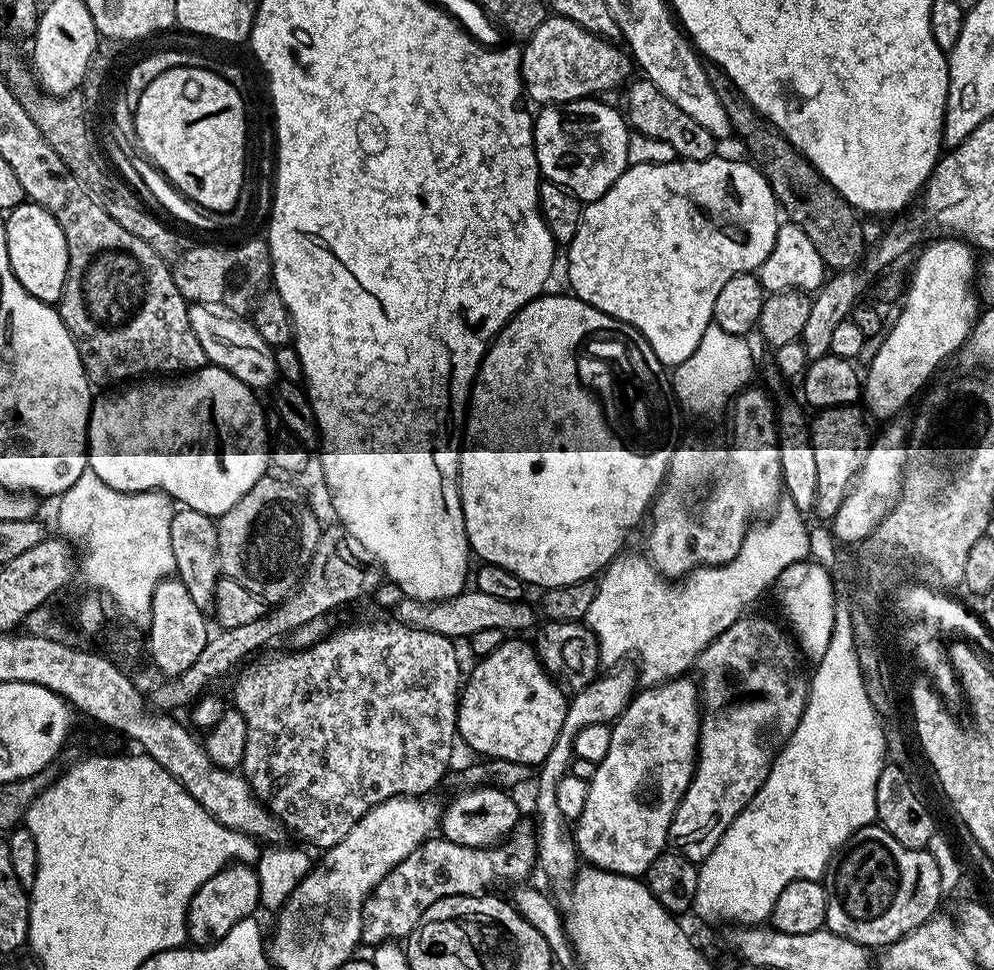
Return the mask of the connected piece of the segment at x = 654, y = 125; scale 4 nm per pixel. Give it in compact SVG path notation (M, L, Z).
M643 78L636 79L627 85L629 88L626 120L633 133L641 132L642 135L649 136L660 144L669 144L676 151L673 153L681 160L709 160L710 157L717 155L717 137L712 136L710 130L706 130L706 126L694 122L690 114L678 110L678 106L670 102L670 98L662 94L662 90L658 90L658 86Z

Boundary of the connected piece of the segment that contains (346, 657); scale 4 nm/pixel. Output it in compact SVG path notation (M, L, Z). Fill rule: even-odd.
M395 618L376 620L372 625L360 624L358 626L348 626L338 632L336 632L336 630L331 631L327 636L316 641L314 644L297 649L296 651L298 652L264 658L260 664L250 667L237 678L236 685L232 688L232 700L236 703L233 705L235 711L240 712L242 718L246 720L246 750L244 751L242 775L244 779L248 781L248 785L252 787L252 793L254 793L262 803L267 804L269 812L284 825L289 833L297 832L306 843L313 844L314 847L318 848L317 850L325 850L342 842L346 834L349 834L350 830L353 829L354 824L357 823L367 811L378 806L379 803L386 802L387 799L394 798L395 796L425 797L428 793L431 793L428 792L431 788L439 786L440 779L447 774L448 763L452 760L452 743L457 743L458 740L458 733L456 731L456 705L462 691L462 672L460 676L460 656L456 653L456 648L452 644L455 644L453 637L434 634L430 630L422 630L421 628L412 628L408 624L400 623L400 621Z

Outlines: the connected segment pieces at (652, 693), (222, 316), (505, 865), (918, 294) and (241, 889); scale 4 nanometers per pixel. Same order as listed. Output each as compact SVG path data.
M677 678L664 684L645 687L637 691L628 708L611 725L610 750L606 758L596 765L588 781L586 806L574 824L574 837L579 859L591 867L601 868L623 876L643 877L650 862L668 844L670 822L678 810L680 800L696 771L696 758L700 743L702 701L695 679Z
M189 303L190 326L202 342L202 350L208 356L208 364L234 374L253 390L271 389L277 383L276 354L271 346L258 334L251 319L237 314L222 305Z
M522 818L516 824L515 830L509 837L505 837L503 842L490 847L468 847L459 846L445 840L444 837L434 836L415 850L410 852L402 862L389 872L387 876L379 882L369 893L362 906L363 922L360 931L360 939L363 945L376 947L377 944L398 942L411 936L413 930L420 924L424 917L424 912L444 897L481 895L484 888L494 883L496 880L502 882L514 882L513 884L525 883L525 880L537 865L537 827L528 818Z
M936 238L936 241L925 243L919 249L920 257L916 260L916 269L912 272L912 281L906 284L906 295L903 297L904 309L896 320L896 325L883 333L880 349L872 360L867 361L868 376L862 380L862 404L869 413L878 419L887 421L896 418L900 411L915 398L921 395L920 387L936 372L936 367L947 356L952 356L963 349L972 334L972 326L978 319L977 297L968 287L973 287L978 276L978 256L971 244L959 238Z
M235 862L222 869L214 878L206 878L202 886L190 898L190 906L186 914L186 926L188 927L188 940L196 946L207 946L216 944L238 922L249 919L255 909L259 909L259 878L256 876L255 867Z

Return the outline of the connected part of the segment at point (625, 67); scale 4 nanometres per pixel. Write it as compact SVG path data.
M555 14L545 15L542 26L534 30L520 53L524 91L527 99L532 99L536 106L569 104L571 100L604 94L600 92L608 92L620 83L623 85L633 75L631 72L634 72L634 61L619 43L603 40L590 30L582 30L578 22Z

